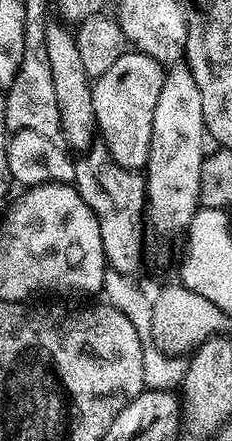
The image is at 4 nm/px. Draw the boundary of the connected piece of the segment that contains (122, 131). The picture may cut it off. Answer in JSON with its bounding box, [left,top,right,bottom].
[92,52,165,172]

